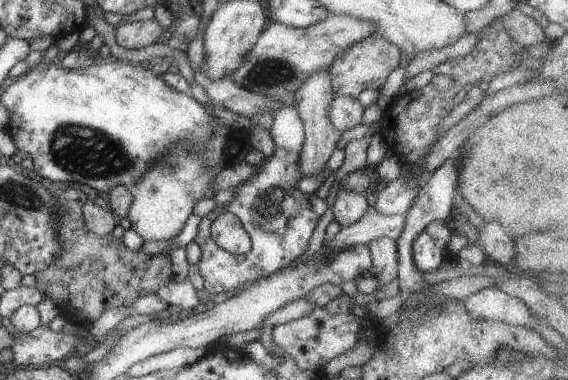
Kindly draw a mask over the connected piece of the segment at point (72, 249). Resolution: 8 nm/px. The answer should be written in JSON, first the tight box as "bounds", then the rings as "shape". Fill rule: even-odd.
{"bounds":[35,190,171,327],"shape":[[[80,190],[58,191],[60,209],[58,227],[61,255],[44,271],[35,273],[37,288],[45,298],[55,299],[67,322],[78,327],[90,327],[106,310],[131,306],[140,296],[156,293],[171,279],[171,258],[166,253],[148,255],[142,250],[132,251],[113,234],[99,236],[92,233],[83,218],[83,205],[88,200]]]}

